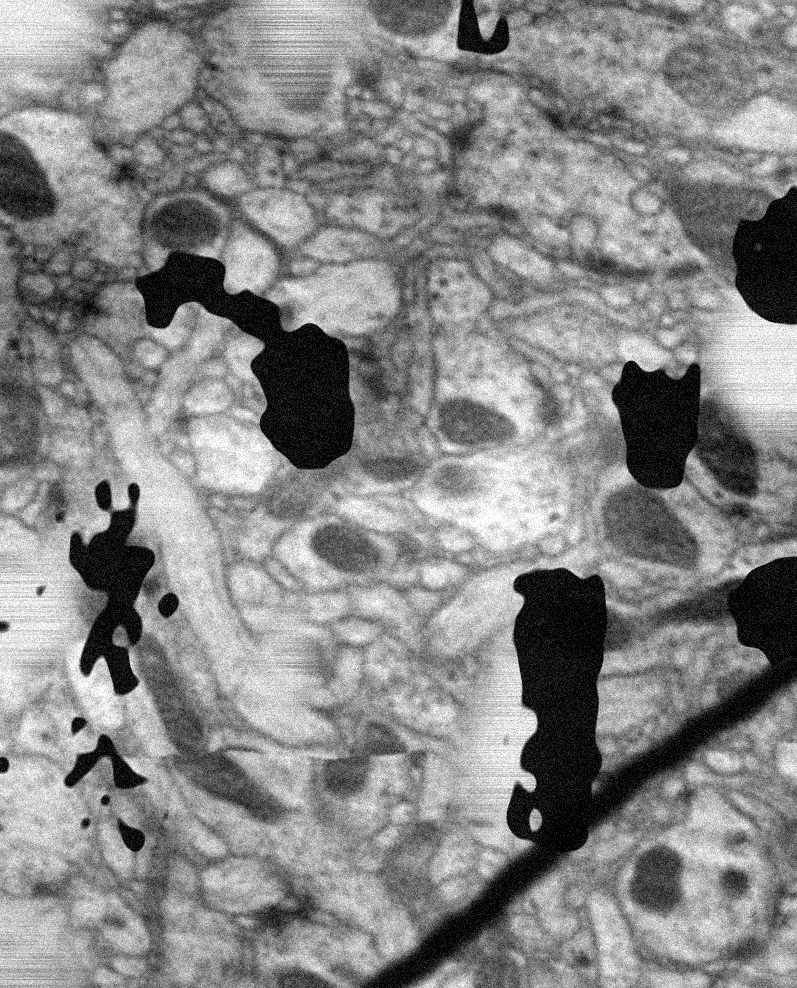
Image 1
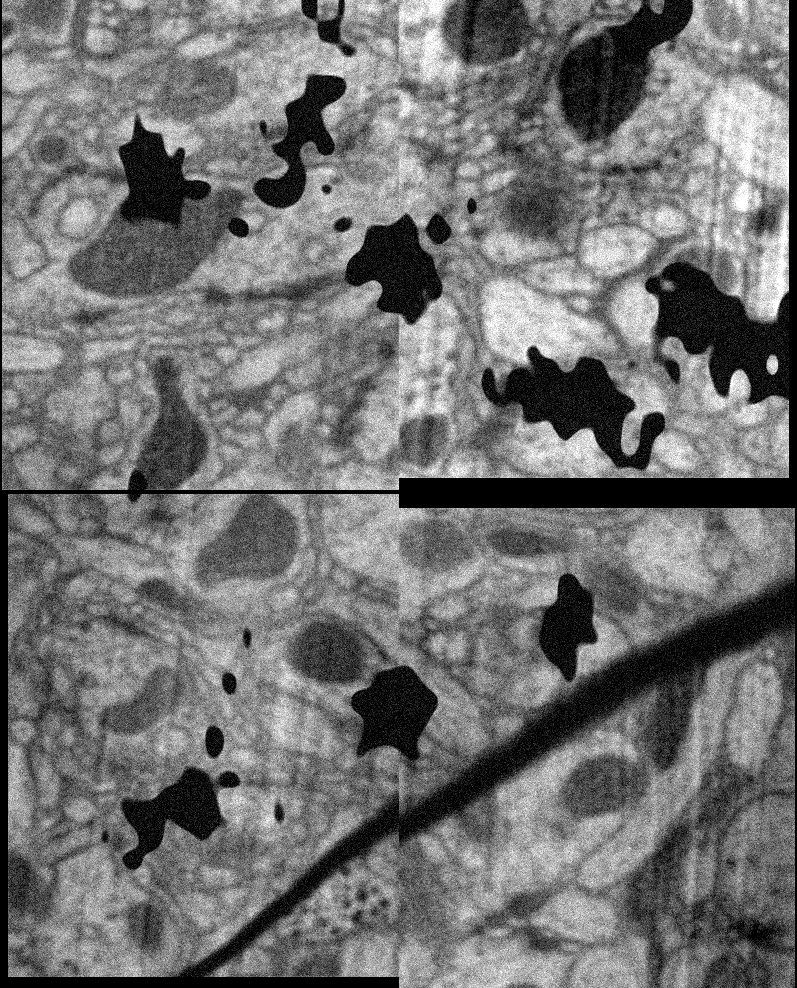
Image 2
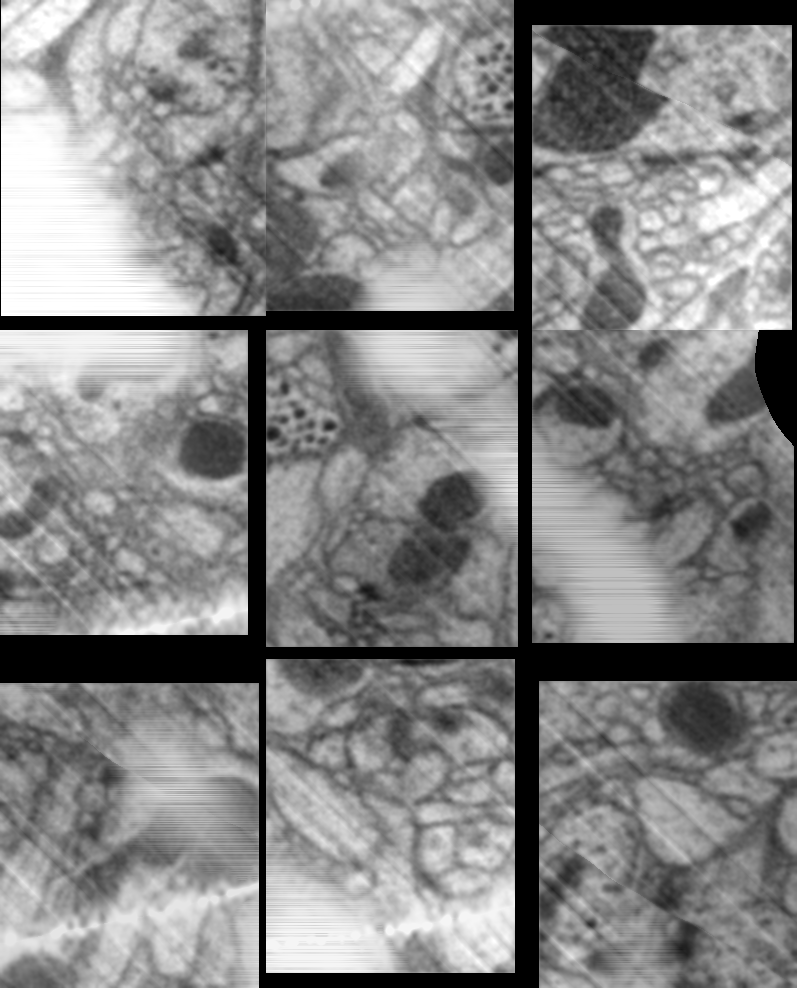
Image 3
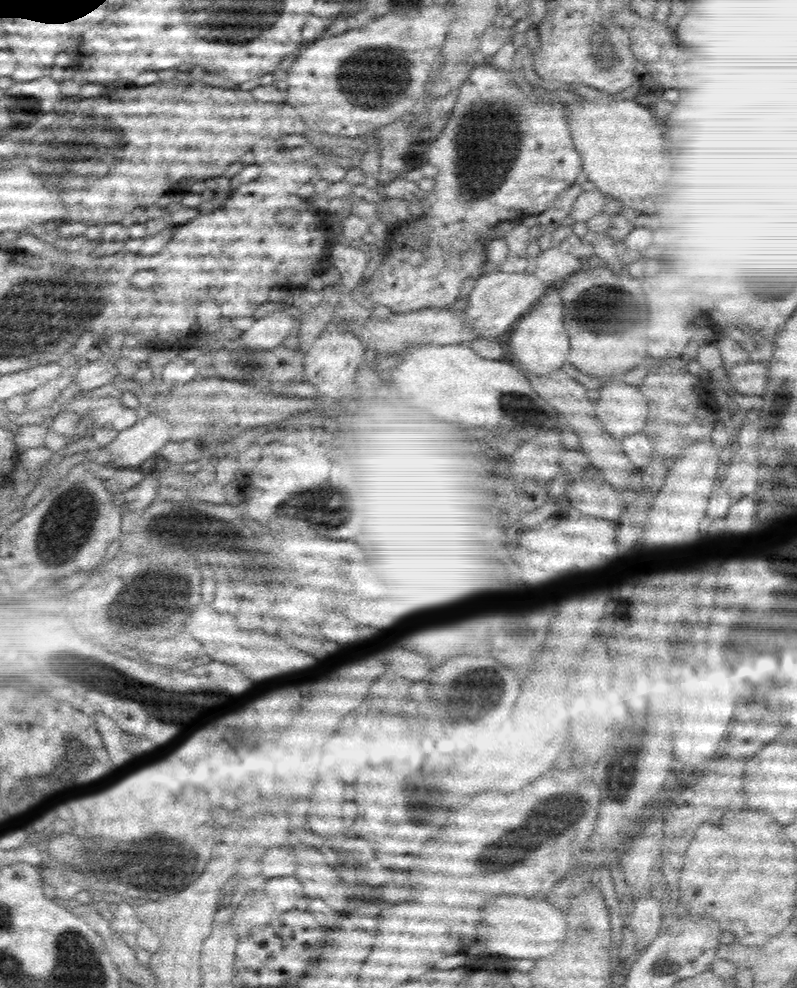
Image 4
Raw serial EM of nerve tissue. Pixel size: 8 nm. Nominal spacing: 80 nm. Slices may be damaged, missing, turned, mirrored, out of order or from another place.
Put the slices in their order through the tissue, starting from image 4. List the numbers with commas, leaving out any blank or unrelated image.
4, 1, 2, 3

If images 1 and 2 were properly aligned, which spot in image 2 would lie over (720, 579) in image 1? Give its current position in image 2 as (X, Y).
(180, 582)

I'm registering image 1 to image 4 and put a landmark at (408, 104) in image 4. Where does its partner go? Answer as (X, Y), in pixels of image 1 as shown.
(374, 23)

